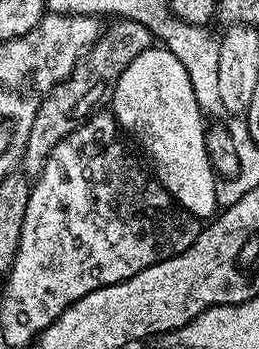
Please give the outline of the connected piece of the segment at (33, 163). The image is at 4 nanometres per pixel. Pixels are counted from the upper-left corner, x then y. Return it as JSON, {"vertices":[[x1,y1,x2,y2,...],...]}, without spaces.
{"vertices":[[120,18,110,21,110,26,97,39,97,43,85,53,85,57,78,62,69,77,64,82,60,82,55,89,45,97,45,100,39,112,35,116,35,124,31,124,31,136,27,136,27,148,23,159,23,170,30,179,36,180,43,172,47,164,47,158,51,156,53,149,57,144,63,141,69,134,78,130,83,122,86,122,92,114,98,113,104,104,112,103,113,93,115,92,115,84,119,84,119,76,123,76,123,68,127,68,127,64,131,64,131,60,135,60,135,56,139,56,139,52,148,50,154,45,155,39,150,34,148,28,143,23,136,22,129,18]]}

